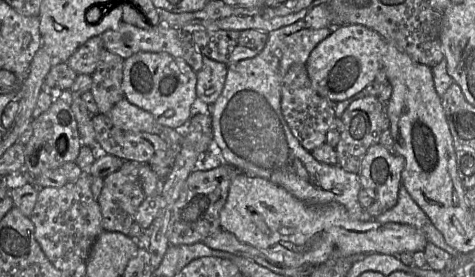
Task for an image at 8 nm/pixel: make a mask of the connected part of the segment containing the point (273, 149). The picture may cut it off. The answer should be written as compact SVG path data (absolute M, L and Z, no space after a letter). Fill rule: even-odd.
M303 19L298 20L293 24L269 32L265 47L253 58L227 65L228 72L223 91L217 101L210 106L213 138L221 151L222 161L236 167L242 173L265 178L274 184L281 186L294 197L308 205L324 205L331 202L337 202L343 205L347 209L349 215L355 220L374 220L380 223L392 222L411 225L423 232L428 242L446 251L451 257L458 255L459 252L446 243L441 232L433 225L431 220L412 199L411 195L403 185L401 185L399 189L398 200L395 206L381 213L381 215L376 218L372 218L359 202L358 196L362 186L358 174L348 172L342 169L338 164L328 165L319 162L299 143L297 138L291 132L281 111L281 89L283 78L292 65L306 65L312 50L318 43L329 36L332 31L333 29L330 27L311 29Z

